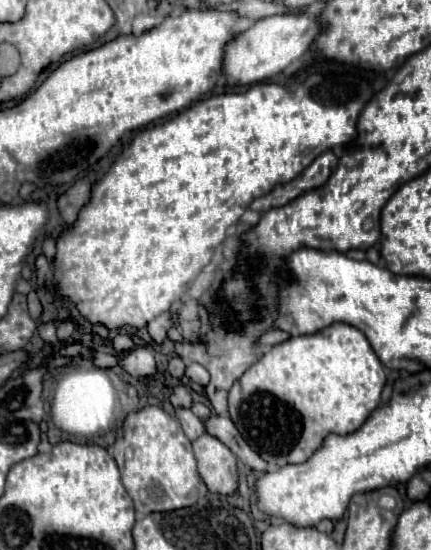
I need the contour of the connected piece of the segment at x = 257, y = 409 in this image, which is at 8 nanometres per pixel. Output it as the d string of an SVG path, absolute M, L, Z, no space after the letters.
M333 323L311 335L289 337L271 347L257 363L253 363L229 391L229 417L249 447L269 463L283 467L287 463L307 461L329 433L349 435L357 431L365 419L379 407L385 373L379 357L371 349L367 337L345 323Z

